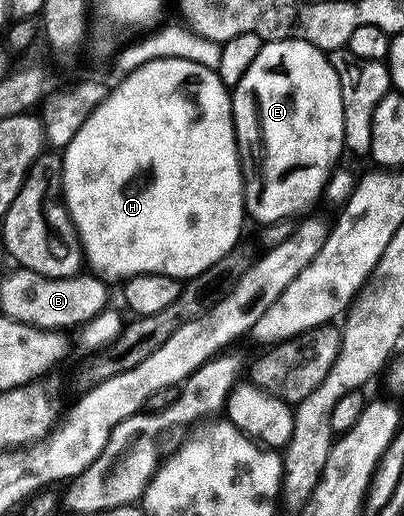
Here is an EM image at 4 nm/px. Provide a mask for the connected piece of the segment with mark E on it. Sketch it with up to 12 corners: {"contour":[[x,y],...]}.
{"contour":[[261,43],[231,89],[247,215],[299,217],[345,151],[331,59]]}

